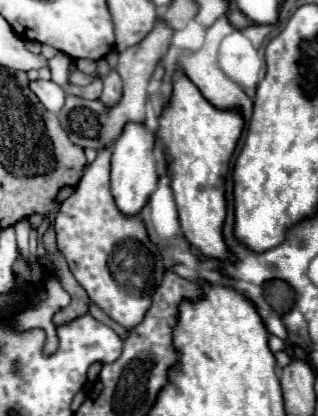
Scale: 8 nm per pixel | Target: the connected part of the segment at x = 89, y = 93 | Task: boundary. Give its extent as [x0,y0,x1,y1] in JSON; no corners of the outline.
[66,77,102,99]

